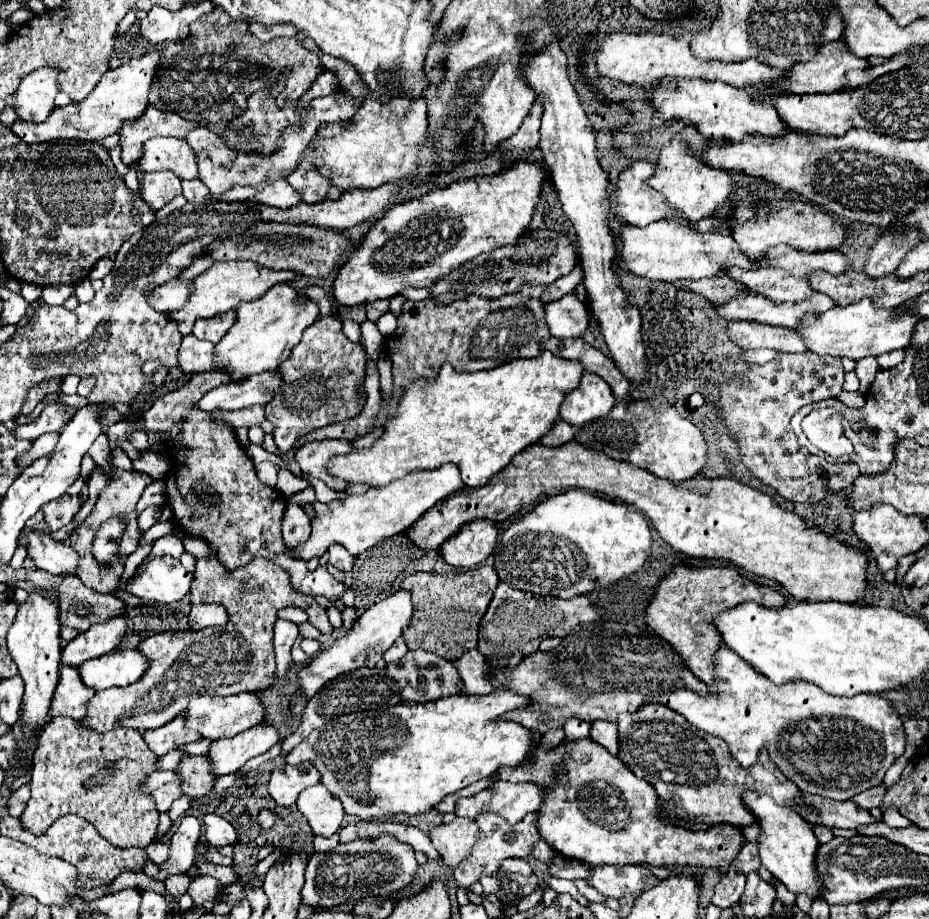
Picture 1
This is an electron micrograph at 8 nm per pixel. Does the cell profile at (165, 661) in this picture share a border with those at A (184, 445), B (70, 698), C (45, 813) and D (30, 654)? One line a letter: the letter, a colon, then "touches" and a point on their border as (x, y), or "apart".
A: touches (274, 564)
B: touches (87, 707)
C: touches (111, 729)
D: apart

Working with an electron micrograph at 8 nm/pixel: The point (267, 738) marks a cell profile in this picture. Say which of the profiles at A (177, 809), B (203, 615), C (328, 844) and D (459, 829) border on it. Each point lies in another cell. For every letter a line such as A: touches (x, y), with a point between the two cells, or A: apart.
A: apart
B: apart
C: apart
D: apart

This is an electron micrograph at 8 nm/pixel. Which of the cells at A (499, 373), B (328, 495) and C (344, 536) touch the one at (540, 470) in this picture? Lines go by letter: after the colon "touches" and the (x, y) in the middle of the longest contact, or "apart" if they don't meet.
A: touches (504, 467)
B: apart
C: touches (434, 505)

